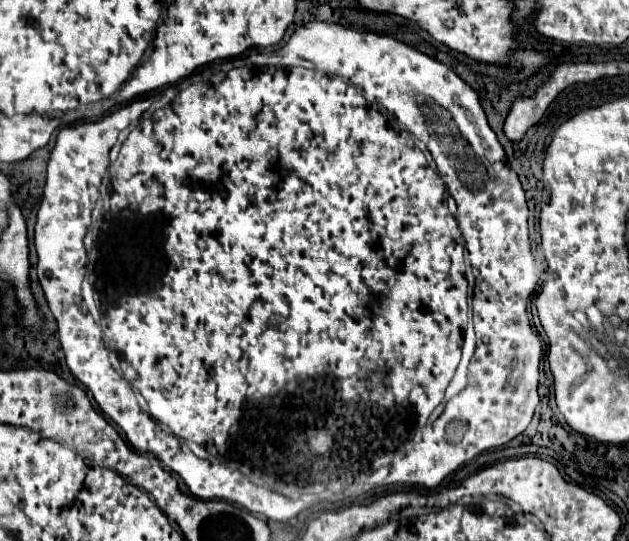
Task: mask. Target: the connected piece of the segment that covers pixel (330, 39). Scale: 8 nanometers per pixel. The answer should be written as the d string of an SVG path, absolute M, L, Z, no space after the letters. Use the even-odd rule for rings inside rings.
M310 22L310 24L306 24L306 26L300 26L300 28L296 28L296 32L294 32L294 34L292 34L292 36L290 36L290 40L288 40L288 42L286 42L286 44L284 44L284 46L282 46L282 48L278 48L278 50L274 50L274 52L272 52L272 56L274 56L274 62L276 62L276 64L280 64L280 66L260 66L260 68L256 68L256 66L240 66L240 68L232 68L232 70L230 70L230 72L214 72L214 74L210 74L210 76L192 76L192 78L188 78L188 80L184 80L184 82L182 82L182 84L178 84L178 86L174 86L174 88L172 88L172 90L178 90L178 92L176 92L176 96L174 96L174 98L172 98L172 100L170 100L170 102L168 102L168 104L166 104L166 106L164 106L164 108L160 108L160 110L154 110L154 112L152 112L152 116L150 116L150 118L146 118L146 120L142 120L142 122L140 122L140 124L138 124L138 126L136 126L136 128L134 128L134 130L132 130L132 132L130 132L130 134L128 134L128 138L126 138L126 140L124 140L124 142L122 142L122 148L120 148L120 154L118 154L118 160L116 160L116 162L114 162L114 164L112 164L112 166L110 166L110 178L112 178L112 192L110 192L110 196L108 196L108 200L106 200L106 206L104 206L104 210L102 210L102 222L100 222L100 226L98 226L98 228L96 228L96 236L94 236L94 244L96 244L96 250L98 250L98 258L96 258L96 262L94 262L94 276L96 276L96 280L94 280L94 290L96 290L96 292L98 292L98 294L100 294L100 302L102 302L102 318L100 318L100 326L102 326L102 330L104 330L104 340L106 340L106 344L108 344L108 346L110 346L110 348L112 348L112 350L114 350L114 352L116 352L116 354L118 354L118 358L120 358L120 362L122 362L122 370L124 370L124 378L126 378L126 380L128 380L128 382L126 382L126 380L124 380L124 378L122 378L122 376L120 376L120 374L118 374L118 372L116 372L116 370L114 370L114 368L112 368L112 364L110 364L110 360L108 360L108 350L106 350L106 346L104 346L104 340L102 340L102 330L100 330L100 326L98 326L98 324L96 324L96 322L94 322L94 318L92 318L92 314L90 314L90 312L88 312L88 308L86 308L86 302L84 302L84 300L82 300L82 296L80 296L80 284L82 284L82 278L84 278L84 264L86 264L86 250L84 250L84 242L82 242L82 240L84 240L84 234L86 234L86 228L88 228L88 224L90 224L90 212L92 212L92 208L94 208L94 204L96 204L96 198L98 198L98 188L100 188L100 182L102 182L102 179L103 179L103 177L104 177L104 176L105 176L105 174L106 174L106 170L108 170L108 164L110 164L110 160L108 160L108 152L110 152L110 148L112 148L112 146L114 146L114 142L116 142L116 138L118 138L118 134L120 134L120 132L122 132L122 130L124 130L124 128L128 128L128 126L130 126L130 124L132 124L132 122L138 122L138 120L140 120L140 114L142 114L142 112L144 112L144 110L146 110L146 106L148 106L148 98L144 98L144 100L136 100L136 102L132 102L132 104L128 104L128 106L122 106L122 108L118 108L118 110L114 110L114 112L112 112L112 114L108 114L108 116L104 116L104 118L100 118L100 120L96 120L96 122L84 122L84 124L78 124L78 126L66 126L66 128L62 128L62 130L60 130L60 134L58 134L58 140L56 140L56 146L54 146L54 150L52 150L52 156L50 156L50 162L48 162L48 174L46 174L46 184L44 184L44 194L42 194L42 202L40 202L40 208L38 208L38 222L36 222L36 236L34 236L34 244L36 244L36 252L38 252L38 264L36 264L36 270L38 270L38 280L40 280L40 286L42 286L42 290L44 290L44 296L46 296L46 302L48 302L48 308L50 308L50 312L52 312L52 314L54 314L54 318L56 318L56 322L58 322L58 336L60 336L60 344L62 344L62 350L64 350L64 356L66 356L66 364L68 364L68 368L70 368L70 370L72 370L72 374L74 374L74 376L76 376L76 378L78 378L78 380L80 380L80 382L82 382L82 384L84 384L84 386L86 386L86 388L88 388L88 390L90 390L90 392L92 392L92 396L94 396L94 400L96 400L96 402L98 402L98 406L100 406L100 410L102 410L102 412L104 412L104 414L106 414L106 416L108 416L108 418L110 418L110 420L112 420L112 422L114 422L114 424L116 424L116 426L118 426L118 428L120 428L120 430L122 430L122 432L124 432L124 434L126 434L126 440L128 440L128 442L130 442L130 444L132 444L132 446L134 446L134 448L136 448L136 450L140 450L140 452L150 452L150 454L154 454L154 456L158 456L158 458L160 458L160 460L162 460L162 462L164 462L164 464L166 464L166 466L168 466L168 468L170 468L170 470L172 470L172 472L176 472L176 474L178 474L178 476L180 476L180 478L182 478L182 480L184 480L184 484L186 484L186 486L188 486L188 490L190 490L190 492L192 492L192 494L194 494L194 496L198 496L198 498L202 498L202 500L212 500L212 498L220 498L220 500L226 500L226 502L232 502L232 504L238 504L238 506L242 506L242 508L246 508L246 510L248 510L248 512L252 512L252 514L262 514L262 516L266 516L266 518L270 518L270 520L276 520L276 522L288 522L288 520L290 520L290 518L294 518L294 516L298 516L298 514L300 514L300 512L302 512L302 510L304 510L304 508L306 508L306 504L304 504L304 502L302 502L302 500L290 500L290 498L286 498L286 496L282 496L282 494L276 494L276 492L270 492L270 490L266 490L266 488L260 488L260 486L256 486L256 484L254 484L254 482L250 482L250 480L246 480L246 478L244 478L244 474L242 474L242 472L238 472L238 470L230 470L230 468L226 468L226 466L222 466L222 464L220 464L220 466L214 466L214 464L210 464L210 462L208 462L208 460L202 460L202 458L196 458L196 456L194 456L194 452L192 452L192 450L190 450L190 448L188 448L188 444L186 444L186 442L184 442L184 440L192 440L192 442L196 442L196 444L200 444L200 446L208 446L208 444L226 444L226 440L230 440L230 430L240 430L240 440L252 440L252 444L262 444L262 446L218 446L218 454L220 454L220 456L224 456L224 458L228 458L228 460L230 460L230 458L232 458L232 460L234 460L234 462L240 462L240 464L246 464L246 466L250 466L250 468L256 468L256 470L260 470L260 472L264 472L264 474L268 474L268 476L274 476L274 478L276 478L276 480L282 480L282 482L286 482L286 484L288 484L288 486L292 486L292 488L296 488L296 490L310 490L310 492L312 492L312 490L314 490L314 486L315 486L315 484L316 484L316 485L317 485L317 484L323 484L323 485L324 485L324 487L325 487L325 488L323 488L323 489L324 489L324 503L326 503L326 501L343 501L343 500L344 500L344 501L345 501L345 500L351 500L351 499L355 499L355 498L357 498L357 497L358 497L358 496L360 496L360 495L363 495L363 494L365 494L365 493L367 493L367 492L369 492L369 491L371 491L371 490L373 490L373 489L374 489L374 488L376 488L376 487L379 487L379 486L377 486L377 485L378 485L378 484L377 484L377 483L378 483L378 482L376 482L376 481L378 481L378 480L380 480L380 479L379 479L379 478L380 478L380 475L379 475L379 474L373 474L373 475L372 475L372 472L376 472L376 470L378 470L378 468L382 468L382 466L386 466L386 464L390 464L390 460L392 460L392 456L394 456L394 452L396 452L396 450L398 450L398 446L402 446L402 444L404 444L404 442L405 442L405 445L403 445L403 446L405 446L405 447L402 447L402 448L401 448L401 458L400 458L400 460L398 460L398 462L394 462L394 464L392 464L392 470L390 470L390 474L388 474L388 482L386 482L386 484L412 484L412 486L424 486L424 488L434 488L434 486L438 486L438 484L440 484L440 482L442 482L442 480L444 480L444 478L446 478L446 476L448 476L448 474L452 474L452 472L454 472L454 470L456 470L456 468L458 468L458 466L460 466L460 464L464 464L464 462L468 462L468 460L472 460L472 458L474 458L474 456L478 456L478 454L482 454L482 452L484 452L484 450L490 450L490 448L498 448L498 446L502 446L502 444L506 444L506 442L510 442L510 440L512 440L512 438L516 438L516 436L518 436L518 434L522 434L522 432L524 432L524 430L526 430L526 426L528 426L528 424L530 424L530 420L532 420L532 414L534 414L534 408L536 408L536 404L538 404L538 400L540 400L540 398L538 398L538 364L540 364L540 356L542 356L542 342L540 342L540 338L538 338L538 334L536 334L536 332L534 332L534 330L532 330L532 326L530 326L530 320L528 320L528 314L526 314L526 304L528 304L528 298L530 298L530 294L532 294L532 293L534 293L534 292L535 292L535 291L536 291L536 290L537 290L537 289L535 289L535 288L536 288L536 286L538 286L538 285L536 285L536 284L538 284L538 283L539 283L539 284L540 284L540 282L539 282L539 277L538 277L538 272L539 272L539 271L540 271L540 270L545 270L545 269L546 269L546 268L545 268L545 264L544 264L544 262L545 262L545 259L544 259L544 257L542 257L542 256L539 256L539 255L538 255L538 254L535 254L535 253L534 253L534 251L533 251L533 250L532 250L532 248L531 248L531 244L530 244L530 238L528 238L528 224L526 224L526 220L528 220L528 206L526 206L526 198L524 198L524 190L522 190L522 186L520 186L520 180L518 180L518 176L516 176L516 172L514 172L514 170L512 170L512 168L510 168L510 166L508 166L508 162L506 162L506 154L504 154L504 148L502 148L502 146L500 146L500 142L498 142L498 138L496 138L496 134L494 134L494 132L492 132L492 128L490 128L490 126L488 126L488 120L486 120L486 114L484 114L484 110L482 110L482 106L480 106L480 102L478 102L478 96L476 96L476 92L474 92L474 90L472 90L472 88L470 88L470 86L468 86L468 84L466 84L466 82L464 82L464 80L462 80L462 78L460 78L460 76L458 76L458 74L456 74L456 72L454 72L454 70L450 70L450 68L448 68L448 66L444 66L444 64L442 64L442 62L438 62L438 60L434 60L434 58L430 58L430 56L426 56L426 54L422 54L422 52L418 52L418 50L414 50L414 48L410 48L410 46L408 46L408 44L402 44L402 42L398 42L398 40L394 40L394 38L390 38L390 36L378 36L378 34L372 34L372 32L356 32L356 30L350 30L350 28L344 28L344 26L340 26L340 24L338 24L338 26L336 26L336 24L326 24L326 22ZM410 134L414 134L414 136L416 136L416 138L418 138L418 140L420 140L420 142L424 142L424 144L426 144L426 148L428 148L428 152L430 152L430 154L432 154L432 158L434 158L434 162L436 162L436 168L438 168L438 174L440 174L440 176L436 176L436 172L434 172L434 170L432 170L432 168L430 168L430 166L428 166L428 160L426 160L426 156L424 156L424 154L422 154L422 150L420 150L420 148L418 148L418 146L416 146L416 144L414 144L414 140L412 140L412 136L410 136ZM160 178L162 178L162 180L170 180L170 186L168 186L168 188L170 188L170 214L164 214L164 190L162 190L162 186L164 186L164 188L166 188L166 184L162 184L162 182L158 182L158 180L160 180ZM446 188L448 188L448 192L450 192L450 196L452 196L452 198L454 198L454 200L456 200L456 208L458 208L458 210L456 210L456 220L458 220L458 224L456 224L456 220L454 220L454 216L452 216L452 214L450 214L450 210L448 210L448 206L446 206ZM470 204L474 204L474 206L476 206L476 210L478 210L478 208L480 208L480 204L484 204L484 206L486 206L486 210L494 210L494 214L470 214ZM462 236L464 236L464 240L466 240L466 250L468 250L468 258L470 258L470 264L472 264L472 274L474 274L474 302L472 302L472 310L474 310L474 328L476 328L476 338L478 338L478 340L476 340L476 354L482 354L482 358L480 358L480 360L478 360L478 358L474 358L474 360L472 360L472 364L470 364L470 378L468 378L468 386L466 386L466 368L468 368L468 362L470 362L470 358L472 358L472 354L474 354L474 330L472 330L472 328L470 328L470 332L466 332L466 336L464 336L464 328L466 328L466 324L468 324L468 286L466 286L466 276L464 276L464 250L462 250ZM500 366L504 366L504 368L502 368L502 370L508 370L508 372L510 372L510 374L508 374L508 380L506 380L506 386L498 386L498 368L500 368ZM448 384L450 384L450 392L460 392L460 390L458 390L458 388L460 388L460 386L462 386L462 388L464 388L464 386L466 386L466 388L464 388L464 390L462 390L462 392L460 392L460 394L458 394L458 396L454 396L454 398L452 398L452 400L448 400L448 402L446 402L446 406L444 406L444 412L442 412L442 414L440 414L440 416L438 416L438 418L436 418L436 420L434 420L434 424L432 424L432 426L430 426L430 428L428 428L428 430L426 430L426 432L425 432L425 429L426 429L426 428L427 428L427 427L429 427L429 426L427 426L427 425L426 425L426 426L424 426L424 424L426 424L426 420L428 420L428 416L430 416L430 414L432 414L432 410L434 410L434 408L436 408L436 406L438 406L438 404L440 404L440 402L442 402L442 398L444 398L444 390L446 390L446 386L448 386ZM262 450L282 450L282 454L290 454L290 458L306 458L306 464L286 464L286 462L282 462L282 456L262 456ZM314 472L322 472L322 473L321 473L321 475L322 475L322 482L315 482L315 483L314 483Z

